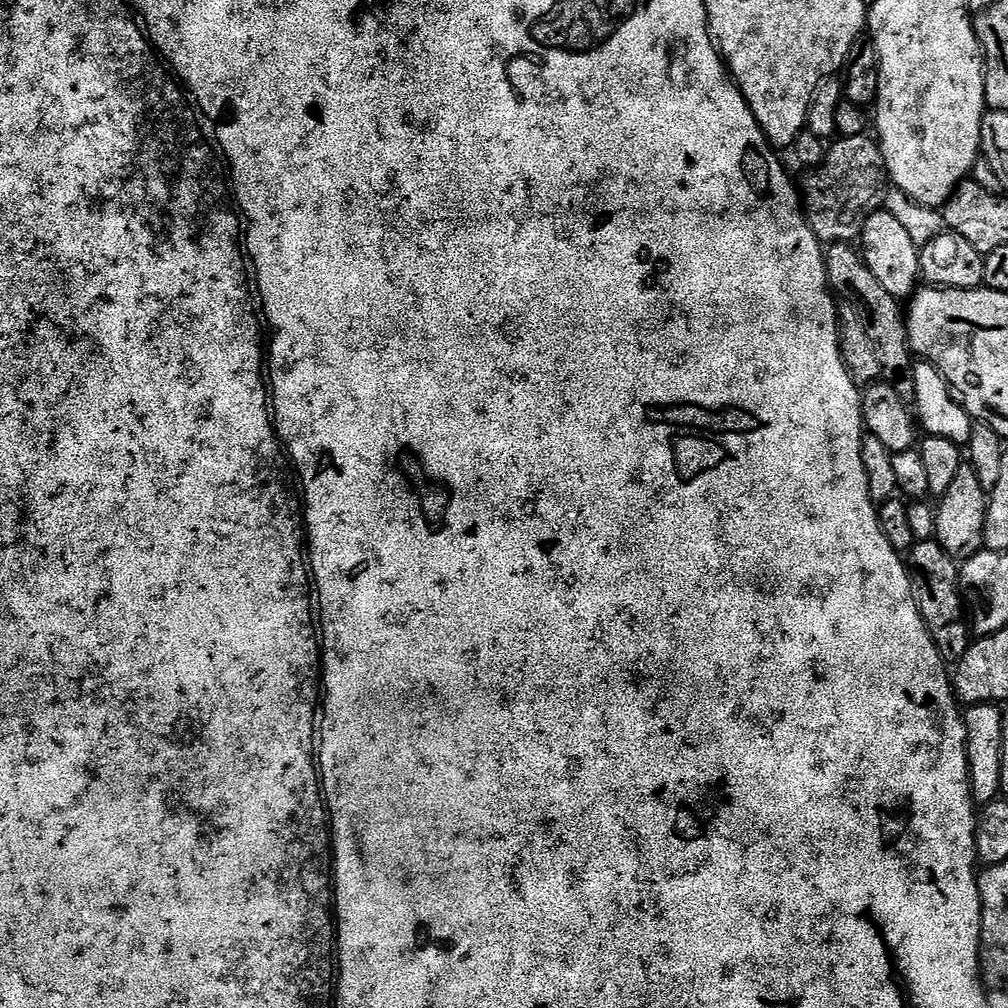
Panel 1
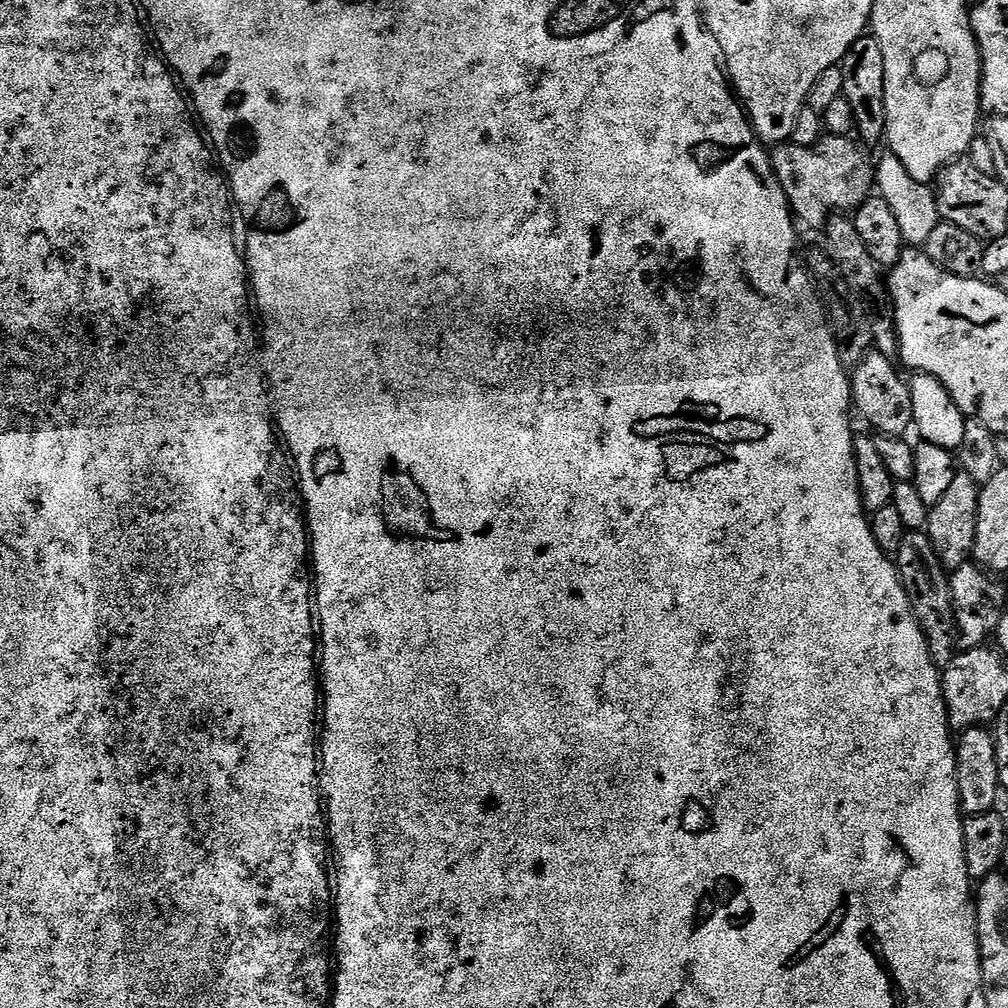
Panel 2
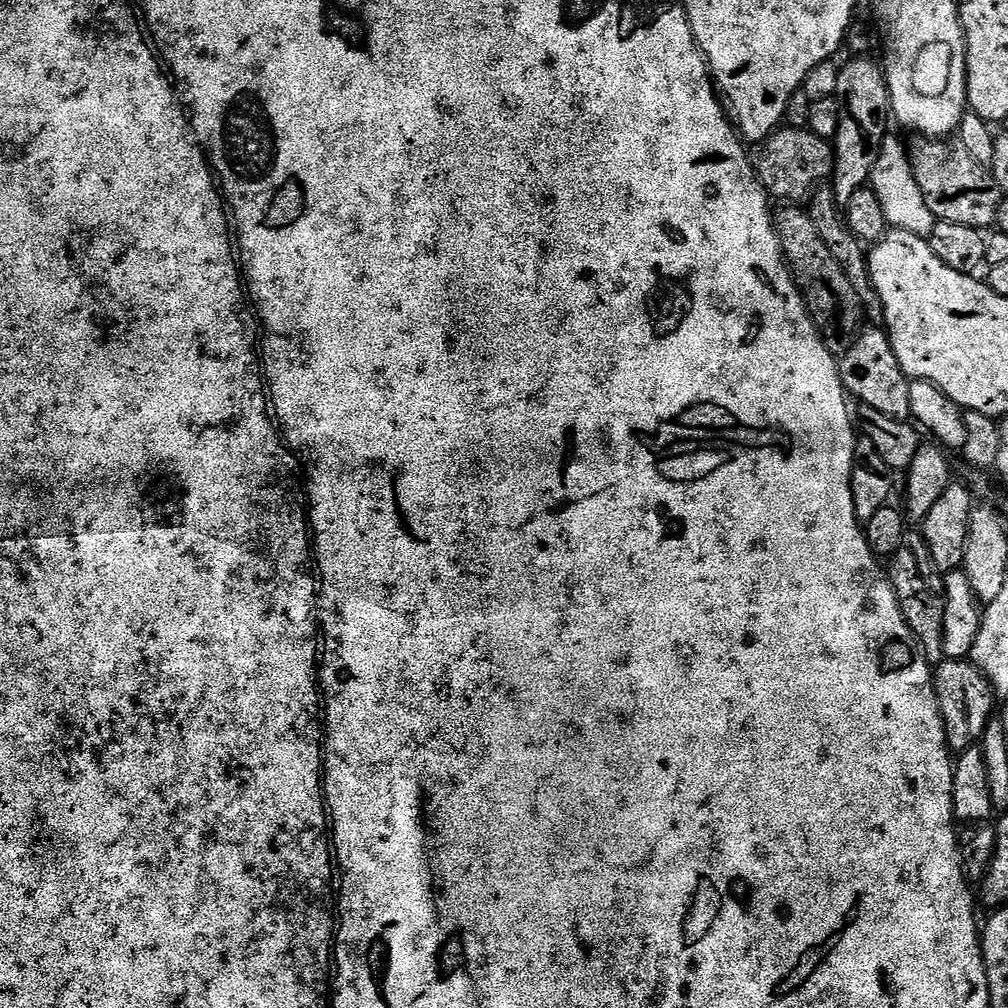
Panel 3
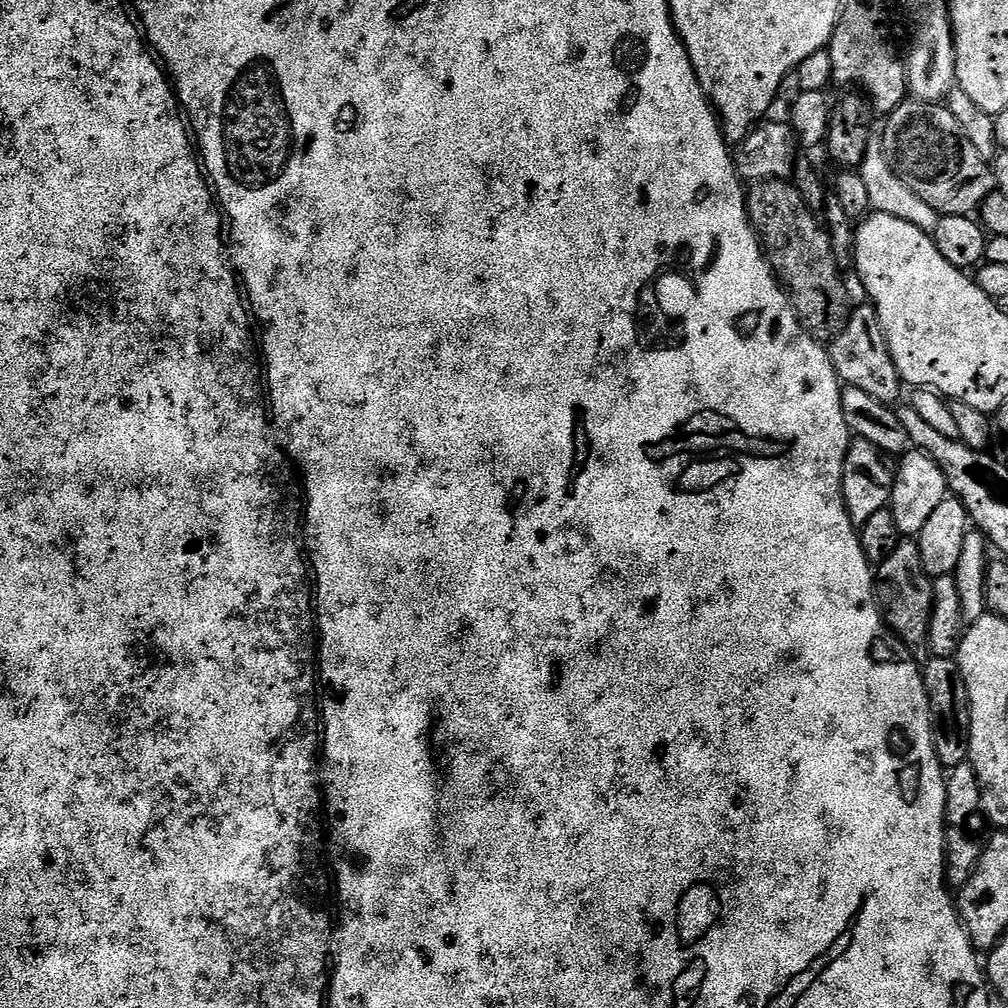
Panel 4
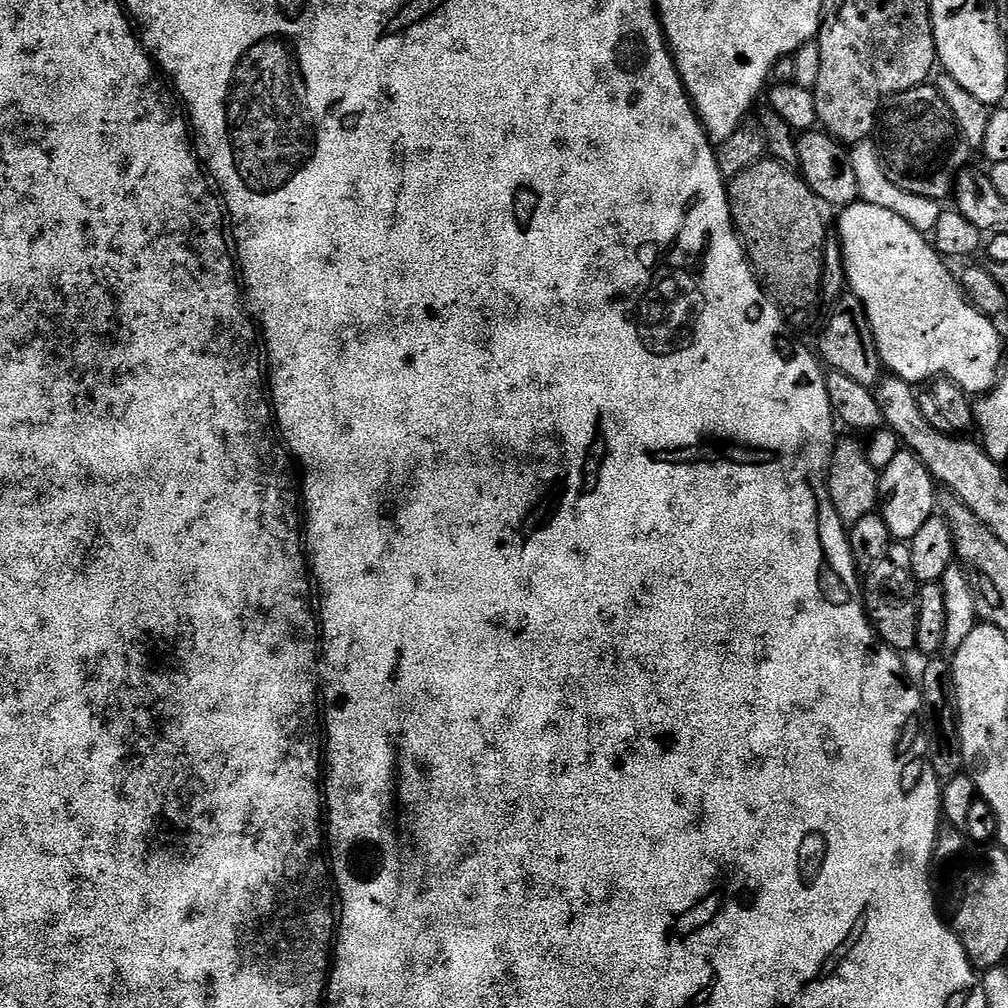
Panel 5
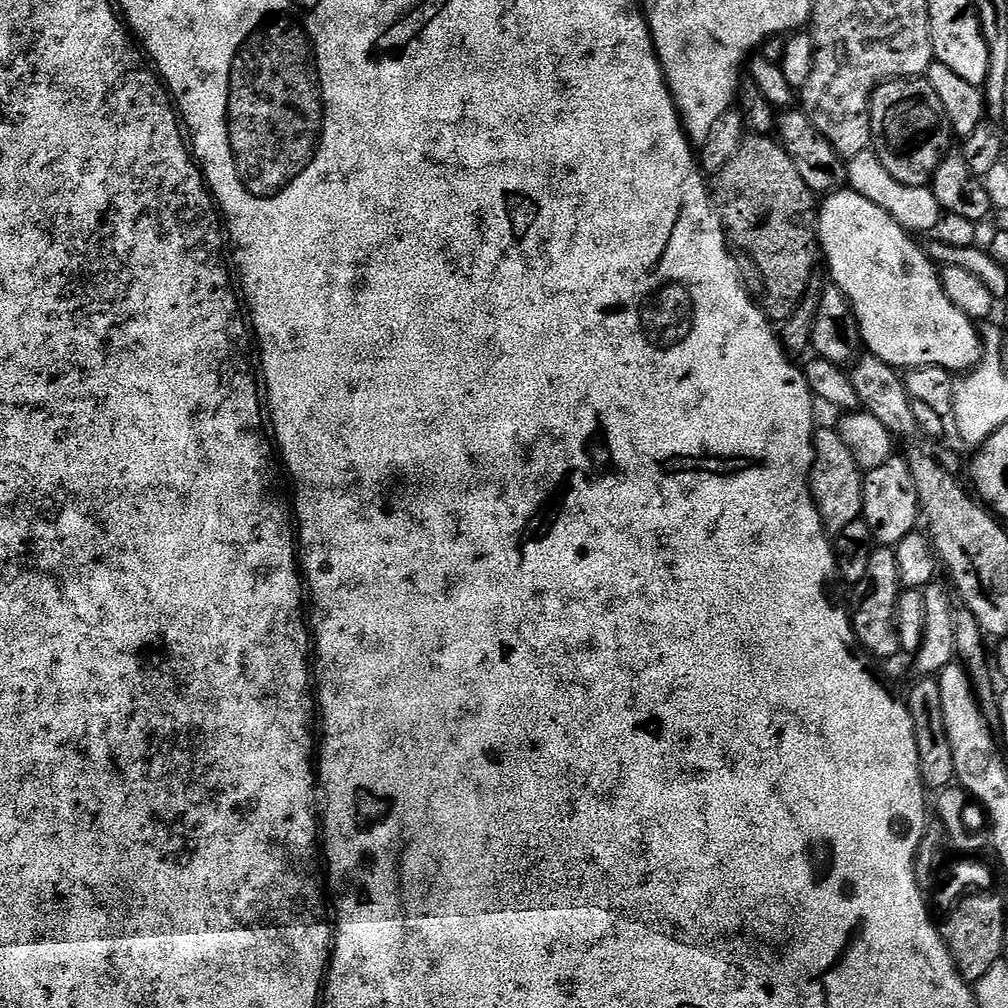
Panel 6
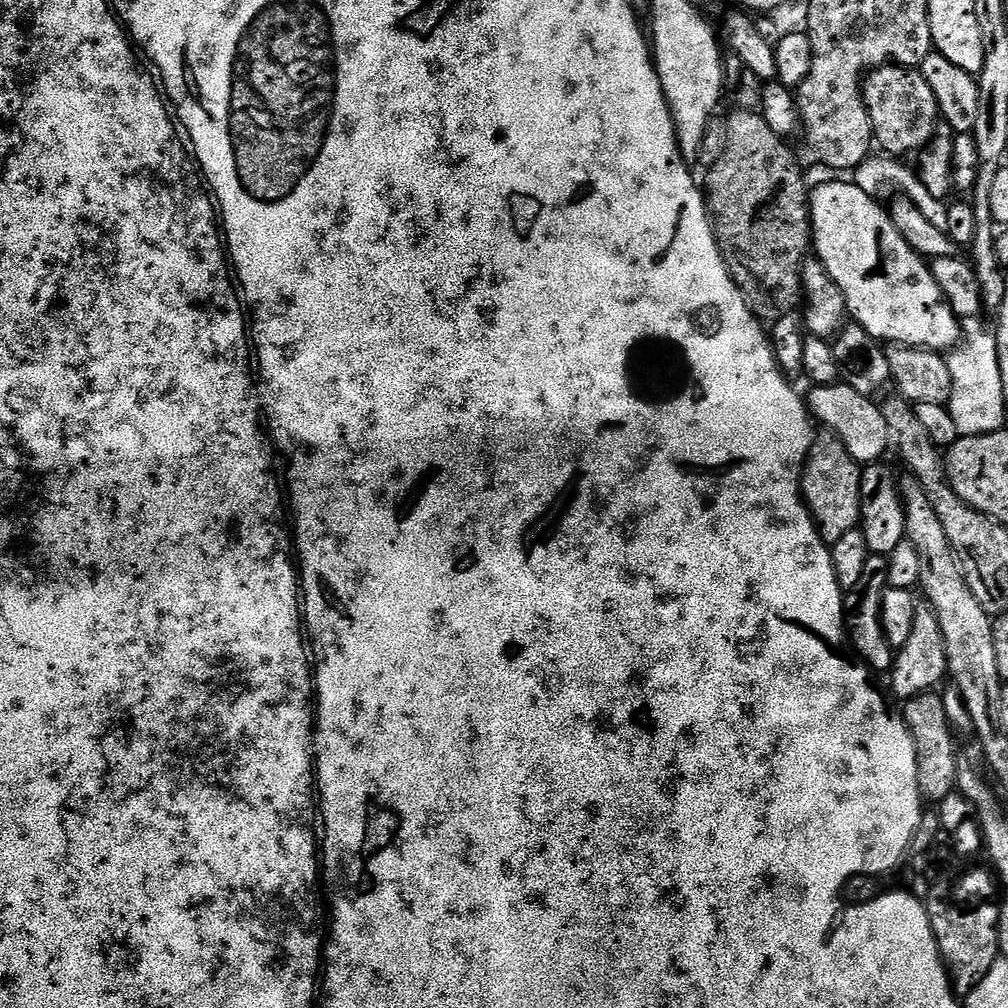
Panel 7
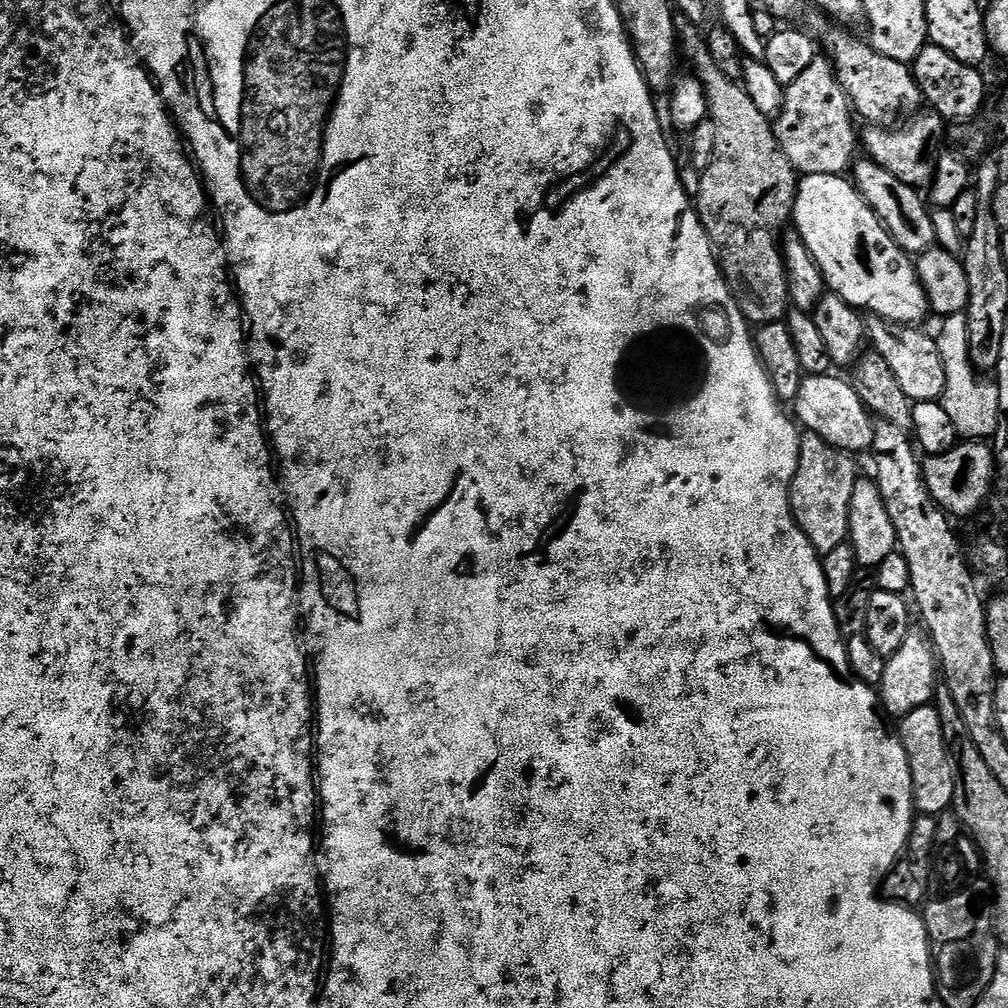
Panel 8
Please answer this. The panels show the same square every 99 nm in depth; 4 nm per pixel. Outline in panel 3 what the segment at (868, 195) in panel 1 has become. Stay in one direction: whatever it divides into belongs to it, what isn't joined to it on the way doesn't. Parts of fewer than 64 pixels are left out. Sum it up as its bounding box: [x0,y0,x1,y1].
[755,126,835,202]

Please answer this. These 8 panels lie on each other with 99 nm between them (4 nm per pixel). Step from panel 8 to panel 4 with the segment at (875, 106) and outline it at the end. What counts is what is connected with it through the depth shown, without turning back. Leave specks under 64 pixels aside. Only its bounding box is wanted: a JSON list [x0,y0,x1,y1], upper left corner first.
[882,98,997,216]

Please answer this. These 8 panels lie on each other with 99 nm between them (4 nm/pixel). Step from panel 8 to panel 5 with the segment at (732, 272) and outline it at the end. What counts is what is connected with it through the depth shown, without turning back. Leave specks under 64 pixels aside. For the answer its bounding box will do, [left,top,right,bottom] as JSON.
[728,158,830,324]

